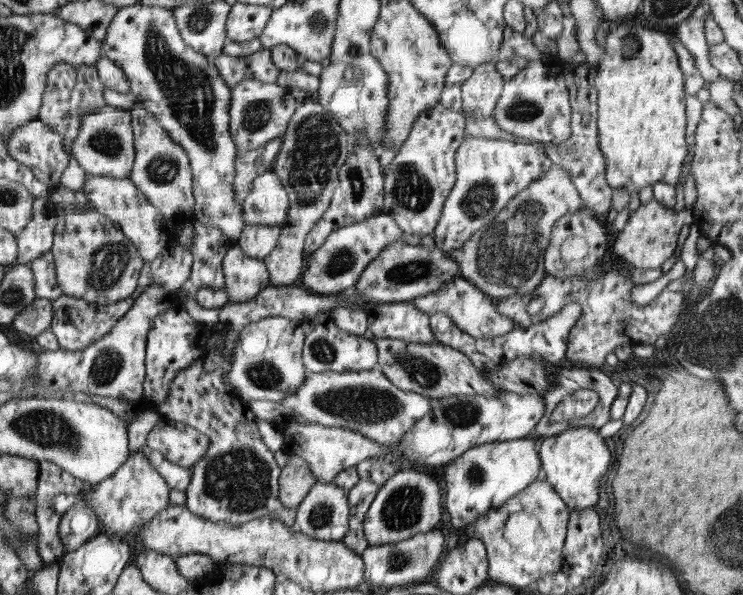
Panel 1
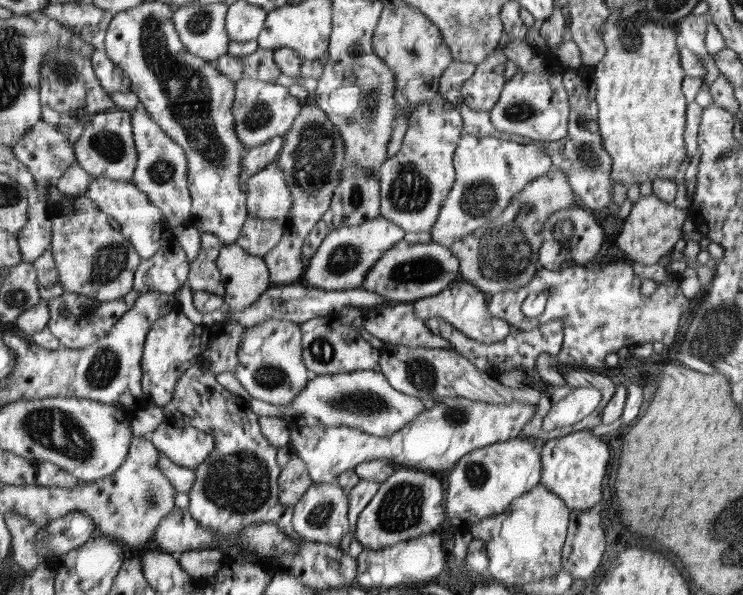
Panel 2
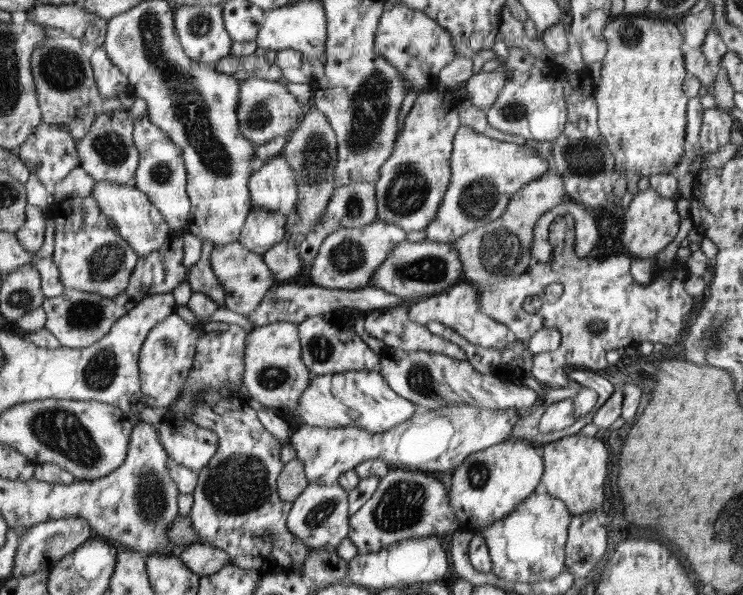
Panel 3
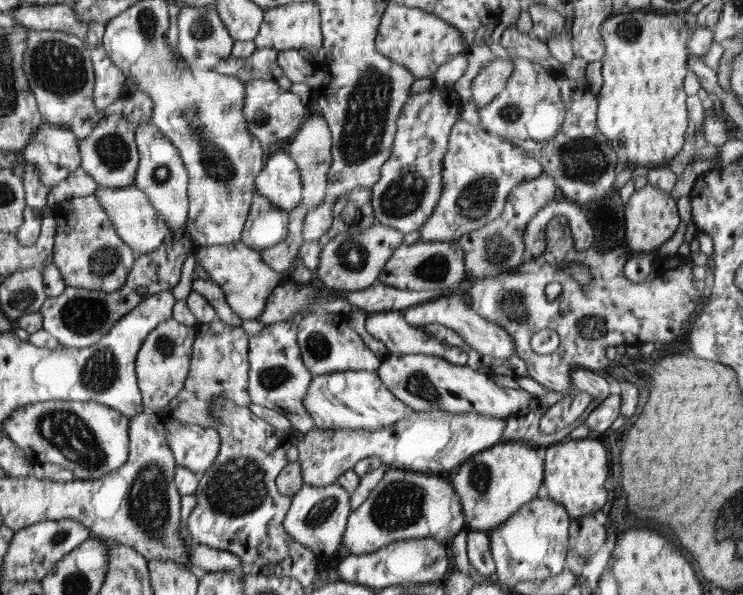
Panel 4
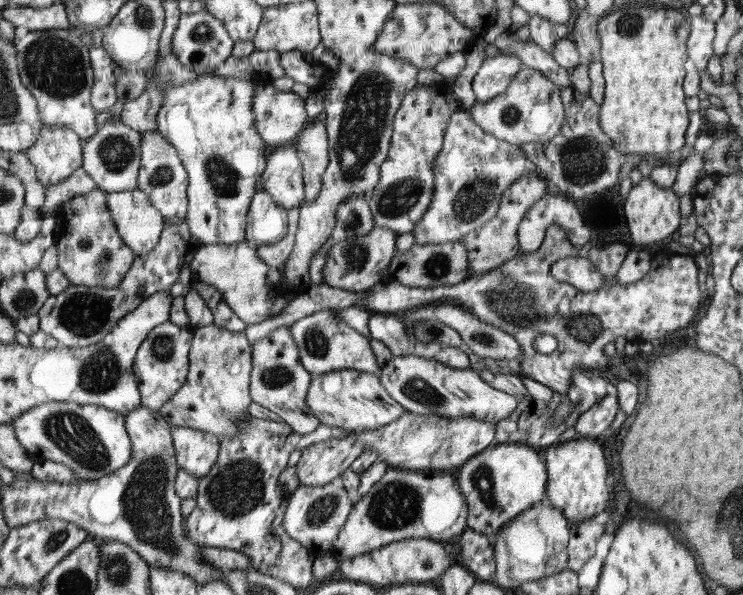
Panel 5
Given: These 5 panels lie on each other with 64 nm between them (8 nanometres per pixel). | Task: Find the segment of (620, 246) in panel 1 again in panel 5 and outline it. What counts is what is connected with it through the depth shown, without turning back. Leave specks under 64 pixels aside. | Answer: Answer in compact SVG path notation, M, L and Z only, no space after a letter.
M650 176L644 178L635 186L624 200L625 218L629 228L631 242L633 246L643 248L656 244L660 240L675 236L679 229L680 220L680 196L675 194L672 188L660 188L658 184L652 182Z

